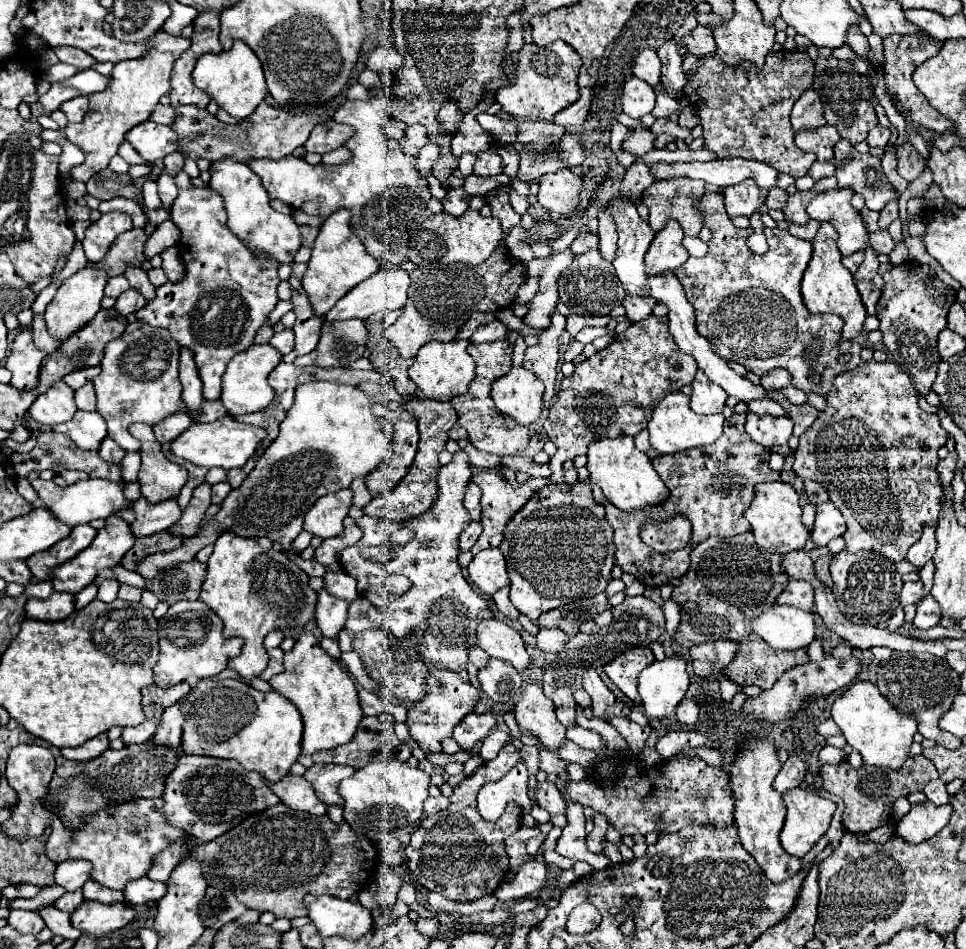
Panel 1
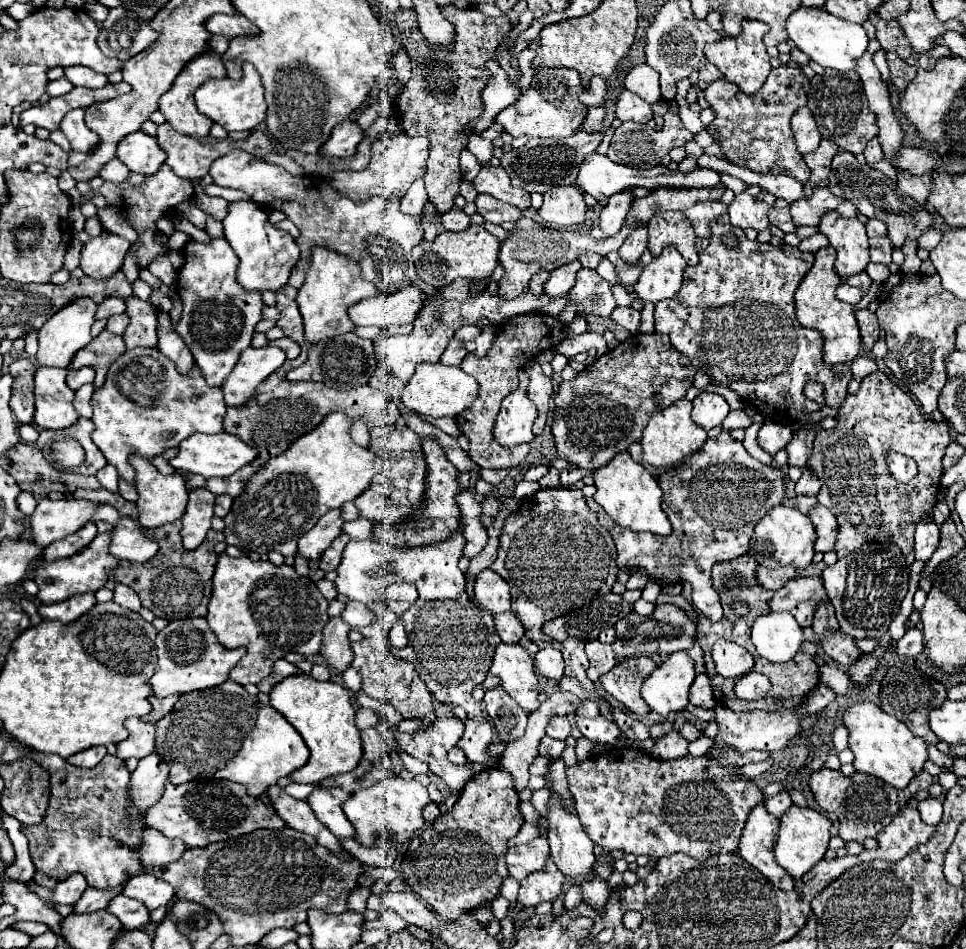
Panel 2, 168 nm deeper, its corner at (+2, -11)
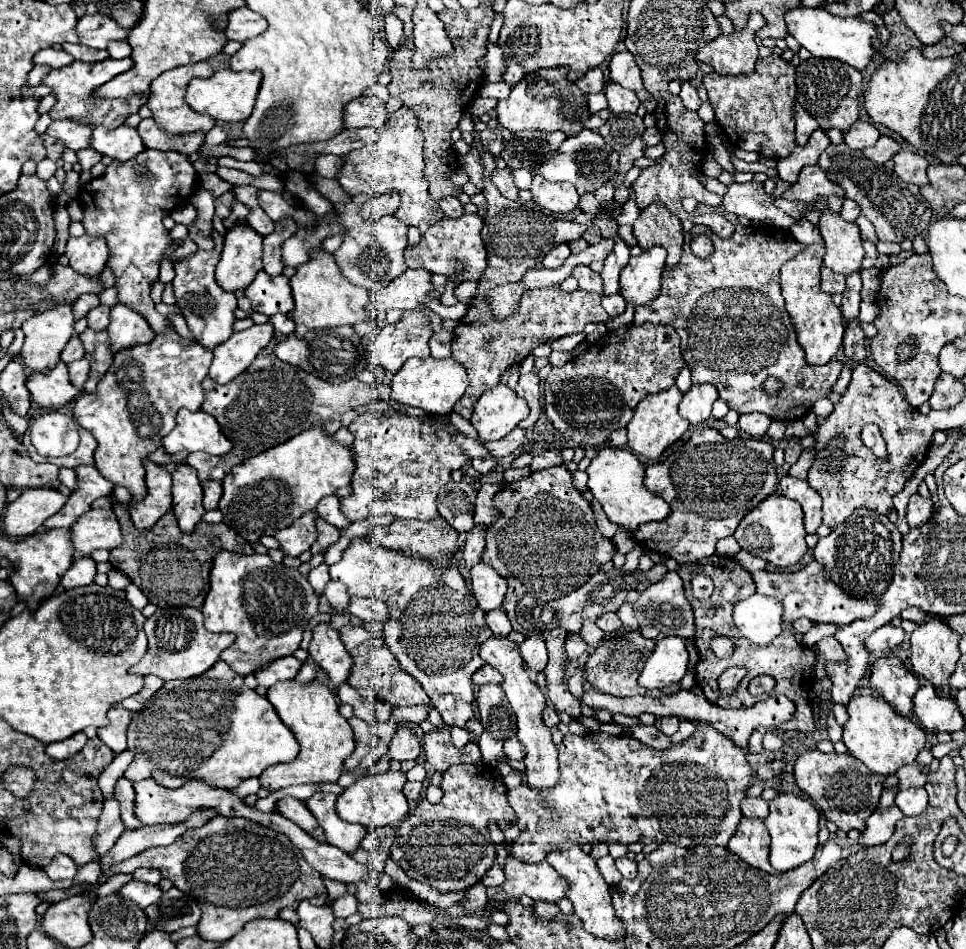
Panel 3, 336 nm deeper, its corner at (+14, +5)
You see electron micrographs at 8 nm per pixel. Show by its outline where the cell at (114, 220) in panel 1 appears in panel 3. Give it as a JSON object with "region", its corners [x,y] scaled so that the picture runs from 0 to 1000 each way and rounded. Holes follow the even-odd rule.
{"region":[[[87,247],[83,251],[70,251],[68,270],[72,272],[72,280],[89,291],[101,291],[110,282],[112,261],[106,249]]]}

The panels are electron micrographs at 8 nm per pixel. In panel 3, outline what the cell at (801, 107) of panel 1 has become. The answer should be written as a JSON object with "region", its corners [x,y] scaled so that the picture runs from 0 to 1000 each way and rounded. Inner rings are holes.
{"region":[[[826,107],[822,110],[822,126],[824,126],[824,152],[834,152],[839,141],[847,135],[847,129]]]}

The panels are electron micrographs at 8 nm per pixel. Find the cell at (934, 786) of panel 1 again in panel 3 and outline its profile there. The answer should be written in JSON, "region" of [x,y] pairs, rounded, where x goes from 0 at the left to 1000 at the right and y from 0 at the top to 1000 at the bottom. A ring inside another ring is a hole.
{"region":[[[940,830],[928,837],[928,849],[938,860],[950,860],[961,851],[961,839],[957,830]]]}

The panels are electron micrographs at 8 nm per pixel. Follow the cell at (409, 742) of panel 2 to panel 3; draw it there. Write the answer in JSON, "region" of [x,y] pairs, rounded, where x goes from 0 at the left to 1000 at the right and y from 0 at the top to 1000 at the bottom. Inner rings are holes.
{"region":[[[449,767],[437,776],[437,790],[443,805],[453,811],[462,813],[470,805],[495,805],[499,801],[495,784],[482,784],[478,790],[472,790],[466,784],[464,767]]]}

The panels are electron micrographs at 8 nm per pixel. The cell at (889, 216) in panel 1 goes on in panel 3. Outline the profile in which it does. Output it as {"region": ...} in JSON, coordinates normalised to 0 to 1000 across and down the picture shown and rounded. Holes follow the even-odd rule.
{"region":[[[876,209],[874,211],[874,217],[872,217],[872,221],[870,221],[870,228],[874,230],[874,232],[878,232],[878,234],[884,234],[888,228],[890,228],[890,219],[888,219],[888,215],[884,213],[884,211],[880,211],[880,209]]]}

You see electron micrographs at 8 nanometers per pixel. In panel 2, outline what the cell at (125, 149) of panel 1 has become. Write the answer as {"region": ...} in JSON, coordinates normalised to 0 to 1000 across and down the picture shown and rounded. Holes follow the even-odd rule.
{"region":[[[116,166],[114,173],[110,173],[110,175],[104,179],[104,185],[106,185],[108,190],[120,192],[120,194],[128,192],[128,190],[133,188],[133,183],[135,183],[135,179],[133,179],[124,169],[120,169],[120,166]]]}

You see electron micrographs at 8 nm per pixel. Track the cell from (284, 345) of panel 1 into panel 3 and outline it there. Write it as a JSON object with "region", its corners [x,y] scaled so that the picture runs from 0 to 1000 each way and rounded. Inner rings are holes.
{"region":[[[294,331],[280,333],[280,341],[284,344],[284,352],[286,354],[298,354],[298,352],[304,350],[304,339]]]}

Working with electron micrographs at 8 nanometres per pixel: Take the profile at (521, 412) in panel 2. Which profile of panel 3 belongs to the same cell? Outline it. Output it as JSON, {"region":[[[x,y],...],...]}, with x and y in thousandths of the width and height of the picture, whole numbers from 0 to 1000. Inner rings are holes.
{"region":[[[516,405],[495,419],[487,445],[493,451],[495,462],[507,466],[522,462],[545,438],[547,438],[545,421],[540,421],[524,405]]]}

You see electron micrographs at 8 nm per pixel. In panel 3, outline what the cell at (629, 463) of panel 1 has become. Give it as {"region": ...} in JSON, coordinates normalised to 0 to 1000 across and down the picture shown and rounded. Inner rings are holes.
{"region":[[[623,470],[617,483],[613,483],[607,499],[611,504],[609,516],[613,518],[613,523],[623,531],[629,546],[648,558],[658,558],[658,554],[667,550],[685,548],[694,540],[694,533],[685,525],[667,514],[667,491],[652,474]]]}

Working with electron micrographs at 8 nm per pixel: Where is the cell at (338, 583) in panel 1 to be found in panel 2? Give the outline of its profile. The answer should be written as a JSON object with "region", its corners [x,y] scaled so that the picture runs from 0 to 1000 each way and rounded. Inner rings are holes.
{"region":[[[360,634],[358,636],[358,643],[354,647],[354,653],[364,662],[364,664],[371,664],[371,662],[377,662],[377,660],[383,660],[387,658],[391,651],[385,643],[381,643],[377,636],[373,634]]]}

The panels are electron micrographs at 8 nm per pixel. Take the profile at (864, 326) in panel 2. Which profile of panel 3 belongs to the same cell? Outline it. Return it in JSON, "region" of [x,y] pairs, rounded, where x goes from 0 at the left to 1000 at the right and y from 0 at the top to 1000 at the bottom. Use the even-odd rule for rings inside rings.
{"region":[[[880,335],[876,339],[876,350],[874,350],[874,373],[880,379],[880,384],[888,384],[896,377],[894,358],[896,358],[896,352],[890,346],[890,337]]]}

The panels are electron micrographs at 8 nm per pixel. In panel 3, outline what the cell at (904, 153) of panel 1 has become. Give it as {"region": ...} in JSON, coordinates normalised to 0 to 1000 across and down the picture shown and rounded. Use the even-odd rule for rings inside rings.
{"region":[[[934,158],[930,160],[925,166],[925,181],[938,190],[938,192],[944,192],[944,194],[961,194],[961,188],[959,188],[959,175],[961,175],[961,169],[954,166],[952,162],[948,160],[940,160],[940,158]]]}

